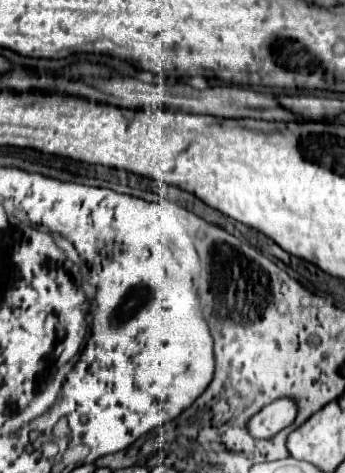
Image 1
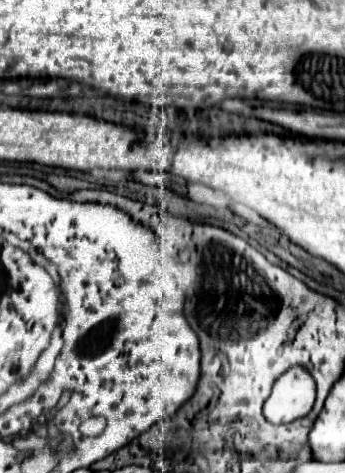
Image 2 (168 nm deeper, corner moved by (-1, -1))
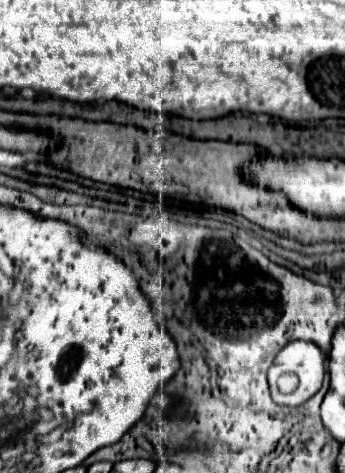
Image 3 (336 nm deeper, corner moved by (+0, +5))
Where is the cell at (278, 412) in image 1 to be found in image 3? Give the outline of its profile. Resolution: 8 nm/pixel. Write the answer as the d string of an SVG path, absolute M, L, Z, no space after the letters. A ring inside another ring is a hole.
M294 340L290 342L286 348L282 348L274 360L274 364L268 370L268 384L270 384L270 394L272 400L278 406L298 406L304 404L308 398L312 398L320 386L322 386L322 378L324 378L324 352L306 340Z

